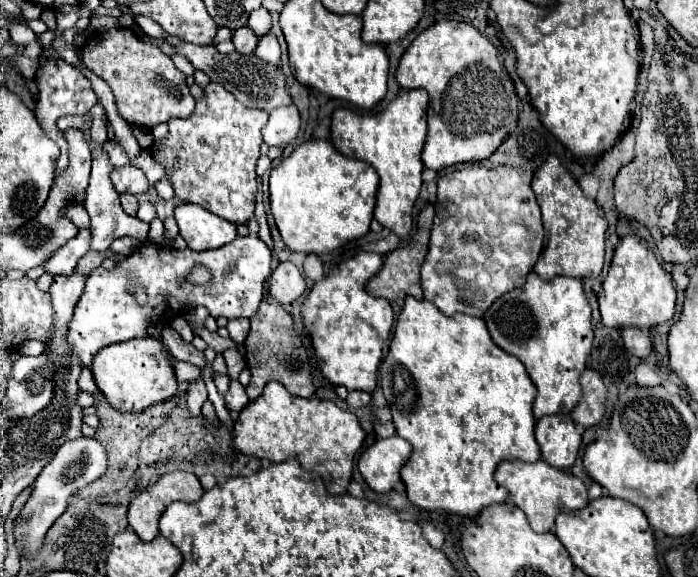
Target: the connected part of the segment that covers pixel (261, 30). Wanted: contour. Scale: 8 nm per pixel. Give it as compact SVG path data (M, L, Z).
M256 9L250 13L250 19L248 19L248 27L254 31L256 37L260 35L268 35L270 33L270 13L266 9Z

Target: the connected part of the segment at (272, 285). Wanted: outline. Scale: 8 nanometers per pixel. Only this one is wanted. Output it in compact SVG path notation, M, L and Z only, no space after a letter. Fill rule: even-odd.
M280 263L270 279L268 279L268 293L282 305L294 303L306 291L306 281L296 265Z

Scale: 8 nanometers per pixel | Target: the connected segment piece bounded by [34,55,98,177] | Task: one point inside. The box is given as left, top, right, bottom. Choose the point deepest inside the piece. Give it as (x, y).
(64, 90)

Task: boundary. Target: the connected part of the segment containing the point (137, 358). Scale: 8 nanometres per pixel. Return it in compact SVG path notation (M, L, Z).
M142 337L126 343L104 347L94 355L92 373L96 387L118 411L144 411L146 407L166 401L176 393L176 377L172 369L172 357L164 351L160 339Z

